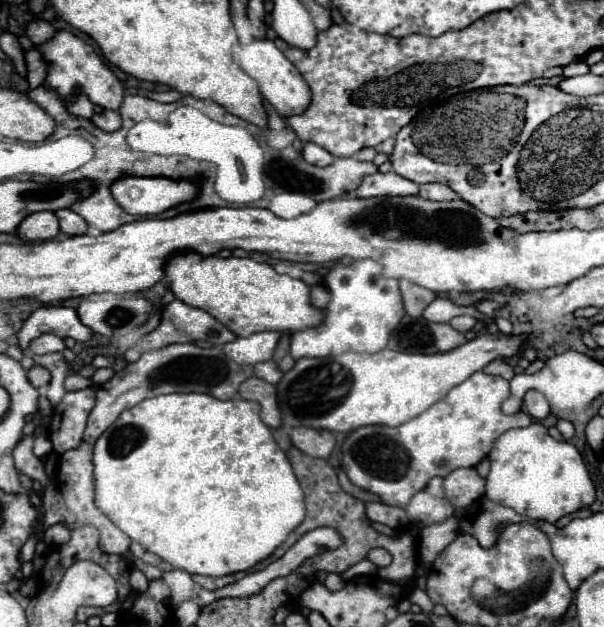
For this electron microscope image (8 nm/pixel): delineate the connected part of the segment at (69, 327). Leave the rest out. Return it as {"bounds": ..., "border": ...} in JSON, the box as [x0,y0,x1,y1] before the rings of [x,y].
{"bounds":[18,306,94,352],"border":[[[42,306],[30,314],[18,333],[18,344],[22,352],[28,352],[30,342],[46,332],[52,332],[60,338],[74,338],[76,342],[88,342],[94,336],[94,332],[80,322],[74,308]]]}

